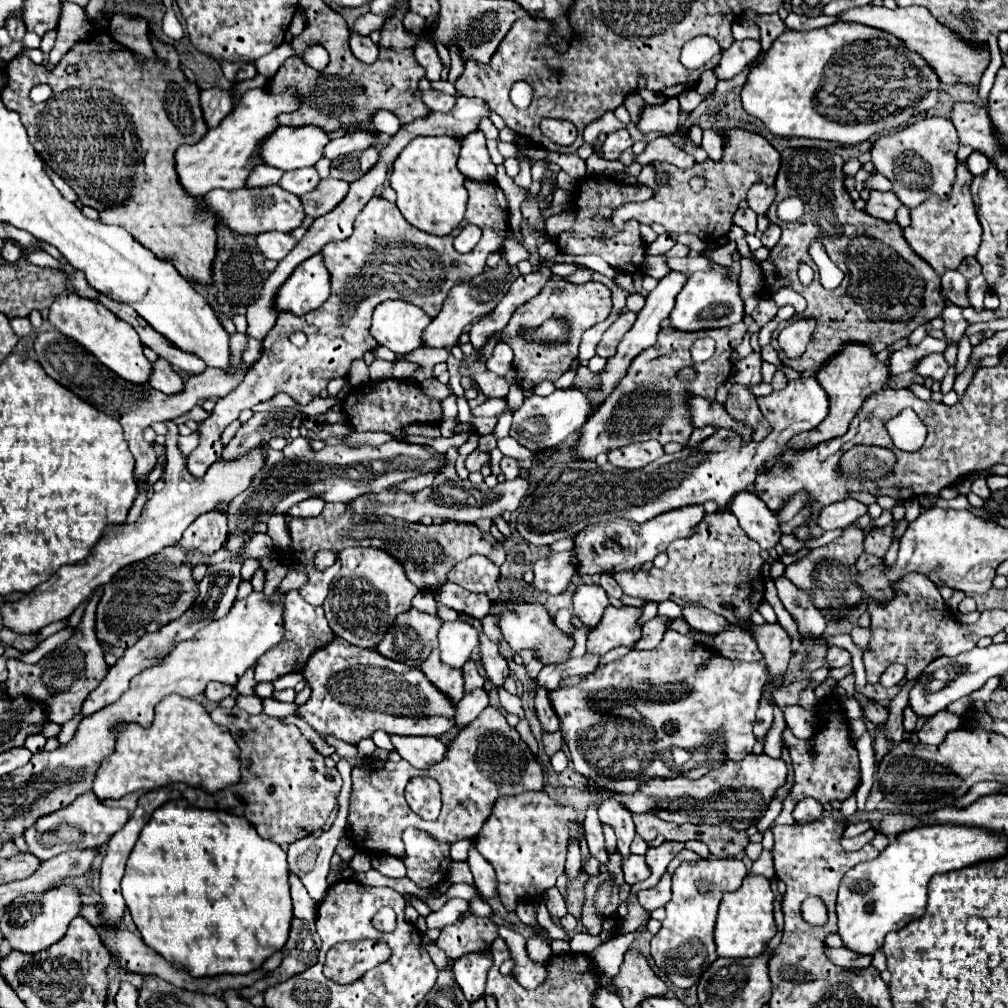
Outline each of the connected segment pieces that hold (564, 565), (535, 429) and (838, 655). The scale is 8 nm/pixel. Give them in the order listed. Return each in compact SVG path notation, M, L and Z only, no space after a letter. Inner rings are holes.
M560 552L560 554L548 554L546 558L540 558L534 564L534 584L530 584L538 592L548 592L552 596L562 594L572 576L576 574L574 556L572 552Z
M570 386L570 388L564 388L564 390L554 390L546 398L530 396L514 412L510 436L516 438L528 450L542 452L542 450L548 450L548 448L554 448L558 444L562 444L570 434L578 432L584 426L590 412L592 412L592 400L578 386Z
M828 646L828 650L826 650L826 664L828 664L830 668L848 666L848 664L850 664L850 654L848 654L844 648Z

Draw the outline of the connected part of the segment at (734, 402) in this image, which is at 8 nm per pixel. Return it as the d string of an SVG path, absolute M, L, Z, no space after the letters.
M732 384L724 408L734 420L744 422L746 426L752 426L754 440L764 440L764 434L768 434L770 428L768 428L768 422L756 404L756 396L746 386Z

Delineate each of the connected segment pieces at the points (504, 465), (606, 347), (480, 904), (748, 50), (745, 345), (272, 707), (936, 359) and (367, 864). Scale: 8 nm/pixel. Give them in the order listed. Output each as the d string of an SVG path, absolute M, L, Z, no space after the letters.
M504 456L502 462L500 462L500 468L502 468L502 474L506 480L512 480L518 476L518 460L510 458L510 456Z
M626 312L622 314L602 336L600 344L596 346L596 354L602 356L602 358L612 358L612 354L616 354L616 348L620 344L620 340L624 338L624 334L632 328L636 320L636 314L634 312Z
M472 898L470 900L470 912L476 914L476 916L490 916L492 914L488 902L482 900L482 898Z
M738 40L728 50L724 50L720 64L714 68L718 80L730 80L736 74L740 74L756 56L760 50L760 40Z
M746 333L742 343L732 350L734 360L740 360L740 358L746 358L746 354L752 354L753 350L750 345L750 336L750 333Z
M262 698L262 706L264 706L264 712L270 714L270 716L278 716L278 718L288 718L288 716L300 716L298 714L298 704L286 704L286 702L280 702L276 698Z
M930 354L920 360L920 364L916 366L914 372L918 372L920 376L930 376L934 380L942 380L944 374L948 372L948 368L950 366L948 366L944 354Z
M354 854L354 858L350 860L350 868L356 870L356 872L366 872L372 868L372 862L368 856L362 856L362 854Z

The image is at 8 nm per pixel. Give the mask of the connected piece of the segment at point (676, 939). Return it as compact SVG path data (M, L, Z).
M708 858L698 862L682 862L672 874L672 898L666 904L662 928L652 938L652 958L674 986L694 986L704 970L718 958L714 948L714 922L718 906L726 892L740 888L746 872L744 862L738 858Z

